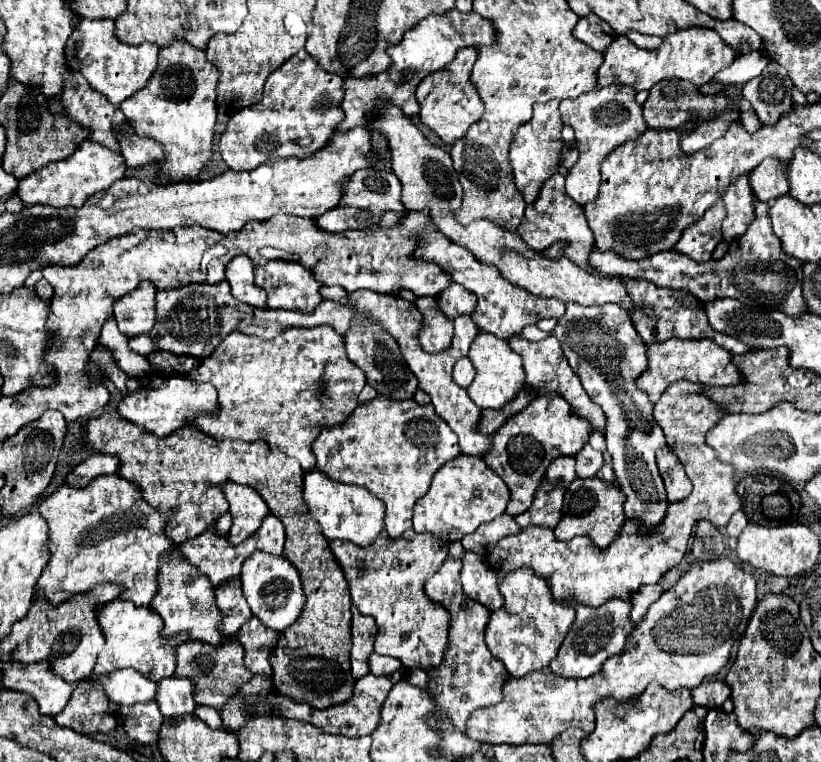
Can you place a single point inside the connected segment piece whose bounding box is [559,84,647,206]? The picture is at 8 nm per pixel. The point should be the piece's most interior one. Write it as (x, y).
(606, 118)

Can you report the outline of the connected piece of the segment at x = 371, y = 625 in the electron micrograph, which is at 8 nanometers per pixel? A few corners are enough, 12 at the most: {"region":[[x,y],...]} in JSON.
{"region":[[353,606],[351,674],[369,674],[377,634],[375,618]]}

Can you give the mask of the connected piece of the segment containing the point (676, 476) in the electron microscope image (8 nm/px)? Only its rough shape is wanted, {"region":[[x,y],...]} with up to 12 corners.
{"region":[[667,446],[657,464],[669,502],[691,494],[683,466]]}

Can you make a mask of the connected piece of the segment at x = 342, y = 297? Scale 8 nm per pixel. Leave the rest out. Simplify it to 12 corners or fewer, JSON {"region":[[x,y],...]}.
{"region":[[325,286],[323,296],[351,306],[349,294],[341,286]]}

